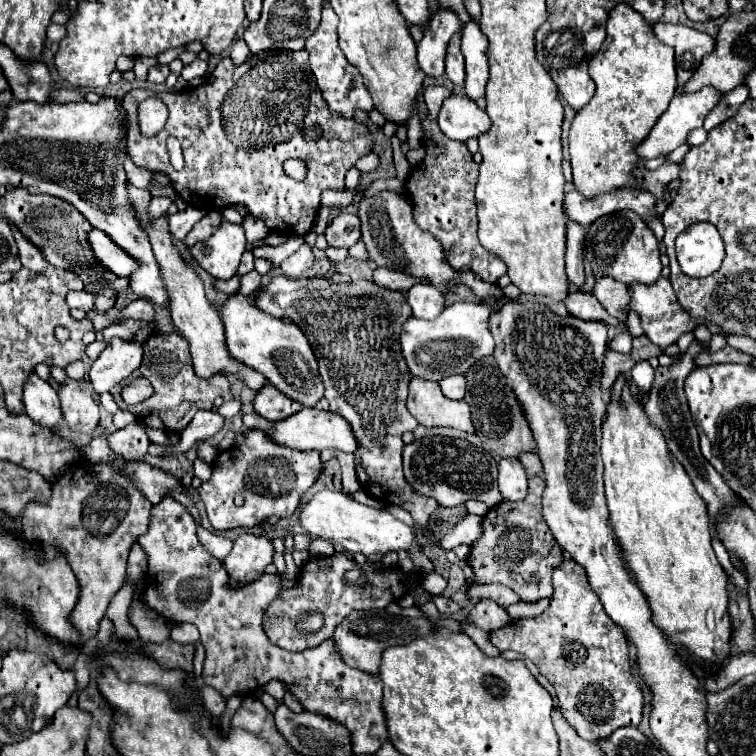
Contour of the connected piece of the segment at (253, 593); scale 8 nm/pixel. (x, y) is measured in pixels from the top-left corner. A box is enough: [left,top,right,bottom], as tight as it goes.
[140,496,388,754]

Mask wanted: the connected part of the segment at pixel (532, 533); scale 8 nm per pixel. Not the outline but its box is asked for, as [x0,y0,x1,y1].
[468,476,564,602]

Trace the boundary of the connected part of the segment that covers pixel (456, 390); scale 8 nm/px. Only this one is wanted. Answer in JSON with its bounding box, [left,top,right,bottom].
[440,374,466,400]

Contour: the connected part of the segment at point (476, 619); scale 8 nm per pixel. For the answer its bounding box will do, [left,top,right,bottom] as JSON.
[462,600,510,632]

